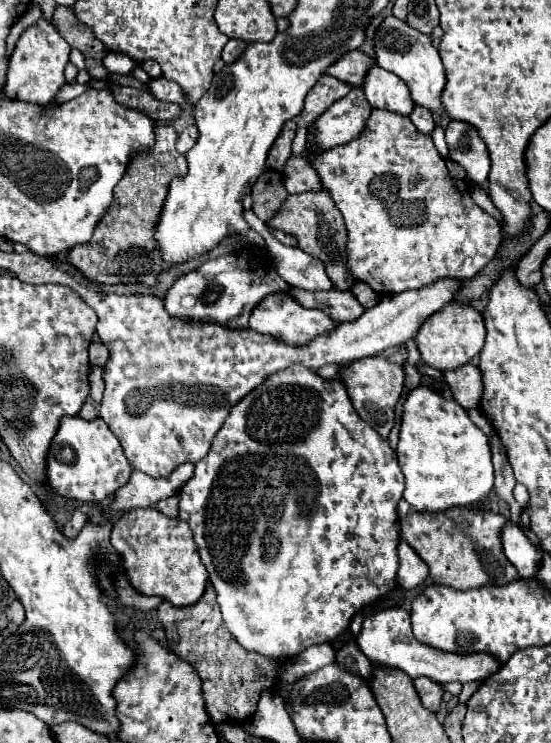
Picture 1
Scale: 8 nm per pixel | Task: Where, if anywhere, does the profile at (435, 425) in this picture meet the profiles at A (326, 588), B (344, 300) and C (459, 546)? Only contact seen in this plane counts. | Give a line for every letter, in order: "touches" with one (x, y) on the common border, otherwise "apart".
A: touches (402, 474)
B: apart
C: touches (439, 512)

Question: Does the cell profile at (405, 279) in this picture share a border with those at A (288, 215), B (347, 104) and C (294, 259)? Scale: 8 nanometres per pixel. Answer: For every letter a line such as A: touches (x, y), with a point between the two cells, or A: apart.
A: touches (345, 230)
B: touches (356, 137)
C: apart

